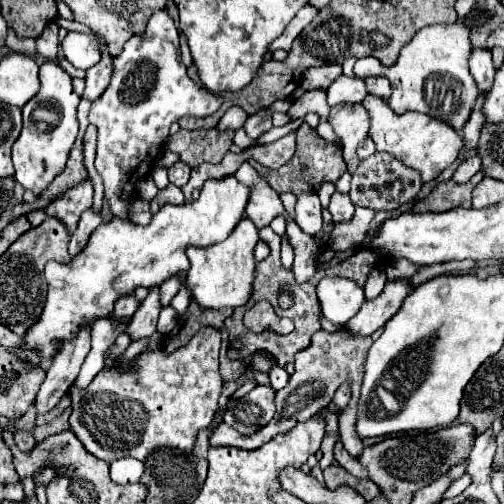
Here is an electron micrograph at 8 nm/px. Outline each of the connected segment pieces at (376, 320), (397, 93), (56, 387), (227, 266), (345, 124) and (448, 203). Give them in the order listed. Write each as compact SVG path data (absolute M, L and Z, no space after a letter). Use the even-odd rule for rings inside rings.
M408 279L388 281L384 291L376 299L370 299L360 307L358 315L348 321L346 329L354 335L372 335L378 327L386 325L386 321L394 317L394 313L400 309L402 301L412 289L414 287Z
M456 21L456 23L450 23L450 25L424 27L400 51L400 57L398 57L398 61L394 65L386 67L376 57L362 57L362 59L356 61L353 72L361 79L371 76L383 76L390 79L390 83L392 83L392 99L388 101L388 105L390 105L390 109L394 113L398 113L398 115L406 113L406 111L426 113L426 115L430 115L434 119L440 119L440 121L448 123L456 131L462 131L464 123L468 121L468 117L472 113L476 97L478 97L476 81L472 79L472 75L468 71L468 59L470 59L470 53L472 53L470 33L472 33L472 29L462 21ZM426 79L430 79L430 87L434 89L434 93L428 95L428 103L426 103L426 97L424 97ZM450 83L456 83L460 87L462 111L444 111L444 93L450 87Z
M80 327L76 339L68 339L68 343L64 343L64 347L60 347L52 357L48 377L36 397L38 413L50 411L78 377L80 367L90 351L90 331L92 327Z
M244 217L238 227L232 231L228 239L222 243L198 249L188 247L188 259L190 269L186 273L186 287L192 293L192 299L200 303L204 309L224 309L224 307L240 307L248 301L252 293L252 281L254 281L254 245L258 241L258 229L256 225Z
M362 103L336 105L330 111L330 125L334 127L336 135L340 135L344 145L344 161L348 165L348 171L354 173L356 165L360 165L360 159L356 155L358 143L368 133L368 111L362 107Z
M476 173L468 183L454 183L452 179L446 183L436 185L436 191L426 199L418 201L412 211L426 213L426 211L450 211L454 207L472 207L472 189L484 179L482 173Z

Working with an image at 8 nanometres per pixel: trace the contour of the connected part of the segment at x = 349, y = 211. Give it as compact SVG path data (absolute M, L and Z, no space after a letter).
M334 193L332 195L328 211L332 213L334 221L348 221L348 219L354 217L354 205L352 205L352 201L350 201L348 195L342 195L342 193Z

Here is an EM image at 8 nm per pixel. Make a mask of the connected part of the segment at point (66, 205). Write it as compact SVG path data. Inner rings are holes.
M84 179L84 183L78 183L76 187L70 187L64 195L56 197L48 207L46 213L50 217L58 217L70 233L74 233L76 223L80 221L80 215L92 207L94 199L94 187L90 179Z

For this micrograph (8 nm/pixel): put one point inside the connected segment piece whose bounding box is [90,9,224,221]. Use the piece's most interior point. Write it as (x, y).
(150, 89)

